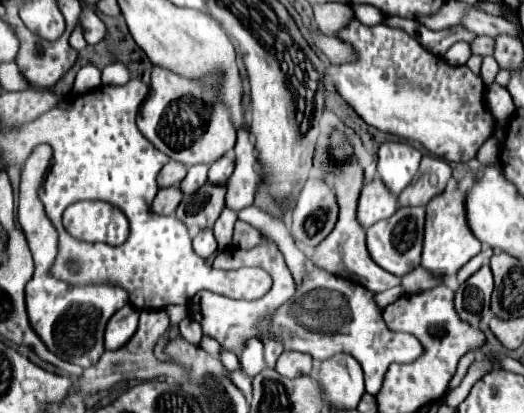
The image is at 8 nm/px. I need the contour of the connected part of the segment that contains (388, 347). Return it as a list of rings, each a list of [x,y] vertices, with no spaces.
[[[309,261],[307,269],[309,275],[295,291],[291,301],[273,313],[269,337],[279,337],[287,351],[309,353],[319,361],[333,357],[339,351],[353,355],[363,367],[365,391],[377,395],[391,363],[411,363],[423,353],[419,341],[409,333],[389,331],[381,317],[381,309],[375,303],[375,295],[363,289],[363,285],[335,277],[323,269],[315,269]]]

